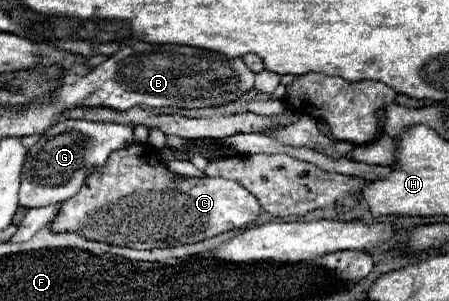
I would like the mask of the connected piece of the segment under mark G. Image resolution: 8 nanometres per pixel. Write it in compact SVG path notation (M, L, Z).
M61 119L29 149L29 159L21 175L19 205L31 209L71 199L83 187L85 179L93 169L101 169L113 151L123 149L131 143L133 143L131 125Z

